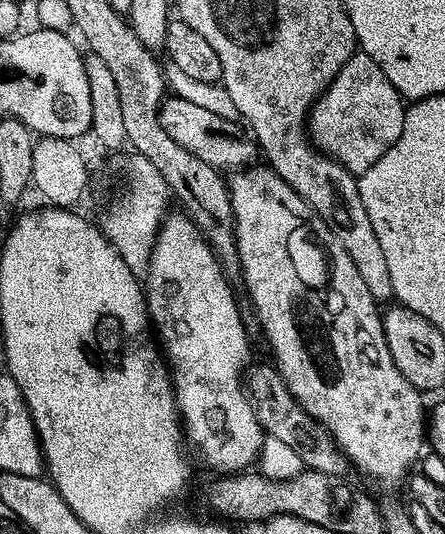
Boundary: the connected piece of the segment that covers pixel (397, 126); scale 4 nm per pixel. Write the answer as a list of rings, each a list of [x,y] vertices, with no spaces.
[[[355,51],[310,108],[308,136],[326,156],[339,161],[349,173],[360,175],[400,139],[406,110],[402,94],[388,83],[388,75],[367,53]]]

